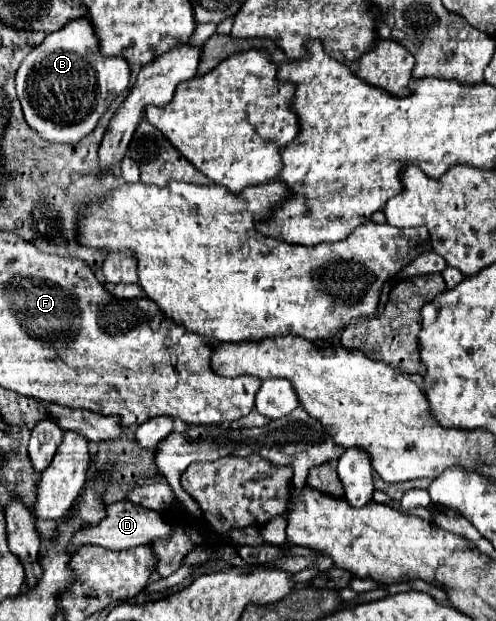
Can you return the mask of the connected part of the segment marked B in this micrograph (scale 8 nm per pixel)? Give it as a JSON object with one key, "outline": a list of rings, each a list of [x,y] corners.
{"outline":[[[74,19],[60,31],[46,35],[46,39],[30,51],[16,71],[16,91],[24,109],[26,123],[38,131],[46,141],[54,143],[76,143],[94,131],[100,117],[106,113],[110,103],[128,89],[130,69],[122,57],[104,57],[98,51],[96,35],[88,19]]]}

